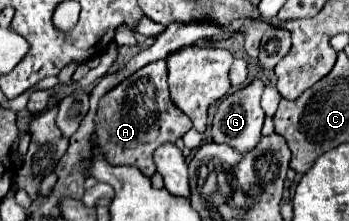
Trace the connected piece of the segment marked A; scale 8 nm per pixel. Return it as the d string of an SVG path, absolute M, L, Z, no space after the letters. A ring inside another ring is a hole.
M165 59L153 61L131 77L113 87L99 103L99 113L95 119L95 143L103 147L105 157L111 165L135 165L143 175L151 177L155 173L153 151L165 143L179 139L187 129L191 129L191 121L169 97L167 85L167 65Z

